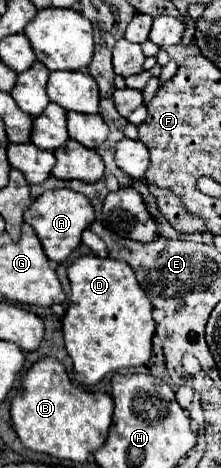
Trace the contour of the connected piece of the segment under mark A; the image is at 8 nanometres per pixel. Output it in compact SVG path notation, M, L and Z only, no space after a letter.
M52 189L44 191L38 199L32 201L32 205L24 211L24 221L34 227L48 259L62 263L80 245L82 231L88 229L94 221L94 209L88 197L84 197L82 193L76 193L72 189Z

